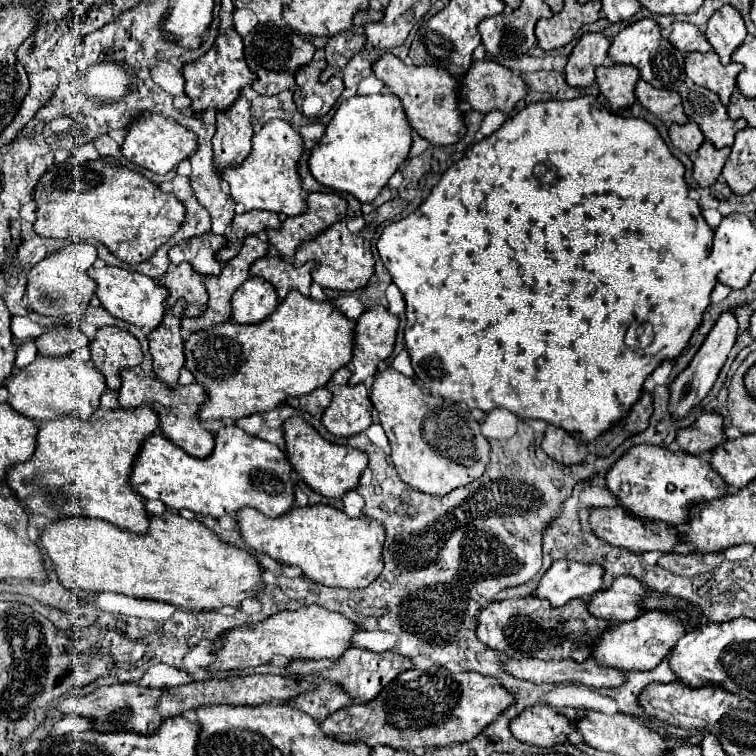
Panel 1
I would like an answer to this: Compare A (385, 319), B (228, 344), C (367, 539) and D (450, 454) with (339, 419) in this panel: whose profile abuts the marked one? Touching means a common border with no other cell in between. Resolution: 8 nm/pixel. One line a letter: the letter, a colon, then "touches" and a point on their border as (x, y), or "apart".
A: touches (350, 377)
B: touches (334, 372)
C: apart
D: touches (372, 405)

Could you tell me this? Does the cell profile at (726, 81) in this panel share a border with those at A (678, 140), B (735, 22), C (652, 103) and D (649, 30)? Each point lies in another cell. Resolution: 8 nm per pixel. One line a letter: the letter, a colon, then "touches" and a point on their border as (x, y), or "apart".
A: apart
B: touches (719, 59)
C: apart
D: touches (684, 68)

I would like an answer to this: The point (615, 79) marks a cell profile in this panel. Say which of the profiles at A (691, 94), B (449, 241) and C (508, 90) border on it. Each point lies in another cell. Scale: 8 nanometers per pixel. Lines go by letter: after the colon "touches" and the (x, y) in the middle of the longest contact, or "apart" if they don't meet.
A: apart
B: touches (611, 109)
C: apart

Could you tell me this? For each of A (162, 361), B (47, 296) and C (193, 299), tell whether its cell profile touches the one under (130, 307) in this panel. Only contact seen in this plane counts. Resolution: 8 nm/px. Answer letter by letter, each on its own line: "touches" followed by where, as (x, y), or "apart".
A: touches (162, 319)
B: touches (92, 279)
C: touches (164, 287)

